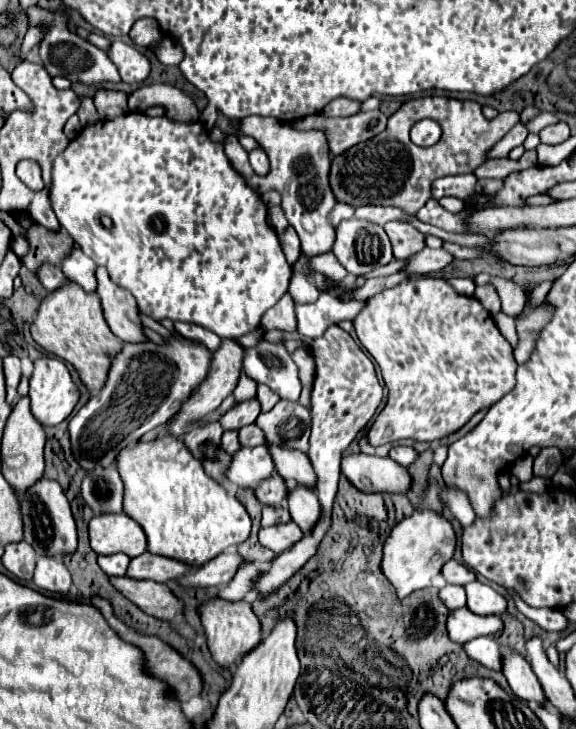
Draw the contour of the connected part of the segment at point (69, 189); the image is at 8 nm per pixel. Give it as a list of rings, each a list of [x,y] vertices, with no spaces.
[[[126,113],[122,117],[98,121],[96,125],[82,129],[82,133],[76,139],[72,139],[66,151],[54,161],[50,199],[60,225],[72,235],[76,245],[80,245],[80,249],[88,257],[92,257],[96,265],[106,267],[112,281],[128,289],[136,297],[140,311],[156,321],[162,321],[162,319],[186,321],[186,323],[194,323],[204,329],[210,329],[220,339],[238,339],[250,333],[252,329],[258,329],[262,315],[270,307],[274,307],[288,289],[292,267],[288,265],[282,253],[276,231],[268,223],[268,207],[264,205],[262,197],[256,195],[256,191],[252,191],[252,187],[248,187],[242,175],[232,167],[232,163],[224,153],[224,147],[220,143],[210,141],[206,129],[200,123],[174,123],[164,115],[146,117],[142,113]]]

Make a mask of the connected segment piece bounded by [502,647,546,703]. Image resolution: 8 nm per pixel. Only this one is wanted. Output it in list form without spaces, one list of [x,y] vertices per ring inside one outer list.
[[[502,647],[502,673],[516,697],[534,703],[546,703],[544,691],[532,673],[530,663],[512,647]]]

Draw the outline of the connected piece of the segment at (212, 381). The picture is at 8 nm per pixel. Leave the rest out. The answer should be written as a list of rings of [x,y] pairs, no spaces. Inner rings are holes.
[[[222,341],[220,343],[220,349],[212,355],[212,365],[210,365],[208,377],[200,383],[200,389],[196,389],[196,393],[192,393],[192,397],[188,397],[188,401],[184,403],[184,409],[180,409],[180,413],[176,413],[176,417],[172,417],[172,421],[168,421],[170,435],[182,437],[186,427],[194,425],[196,421],[200,421],[202,417],[212,413],[212,409],[218,409],[222,405],[222,401],[232,395],[232,391],[240,379],[242,357],[244,357],[244,349],[236,341]]]

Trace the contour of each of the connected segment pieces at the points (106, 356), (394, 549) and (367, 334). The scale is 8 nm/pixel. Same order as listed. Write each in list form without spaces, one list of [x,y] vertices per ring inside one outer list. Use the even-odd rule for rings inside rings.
[[[78,283],[64,285],[62,289],[52,291],[40,305],[38,317],[30,327],[32,339],[52,355],[74,365],[86,389],[94,395],[104,387],[108,379],[108,369],[112,365],[112,357],[124,345],[106,325],[100,313],[100,299],[96,293],[86,293]]]
[[[414,511],[404,521],[396,523],[384,541],[384,557],[382,557],[382,573],[394,585],[398,599],[408,597],[414,591],[430,587],[430,581],[440,573],[442,565],[454,555],[456,535],[444,517],[434,511]]]
[[[426,277],[420,281],[404,281],[392,289],[364,301],[364,309],[352,321],[358,341],[374,357],[388,387],[386,407],[380,411],[368,431],[372,447],[394,443],[400,439],[438,441],[458,431],[482,407],[494,405],[516,385],[516,361],[510,343],[498,331],[492,315],[478,299],[454,291],[446,279]]]

